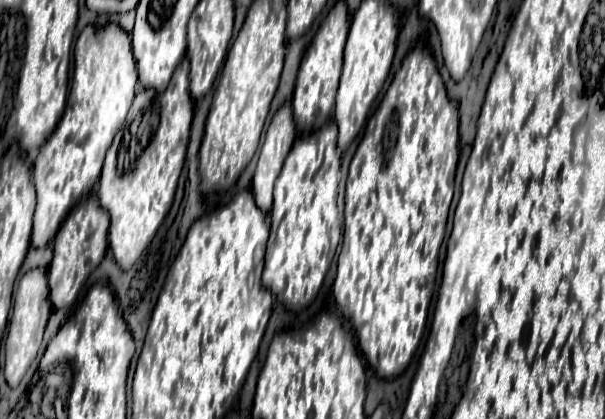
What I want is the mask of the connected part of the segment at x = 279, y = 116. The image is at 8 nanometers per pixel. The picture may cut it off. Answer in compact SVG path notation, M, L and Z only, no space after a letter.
M285 101L271 117L271 123L267 127L265 141L259 153L259 161L255 167L253 183L251 183L255 203L265 213L271 211L273 185L295 137L297 137L297 127L293 121L293 109L291 109L291 103Z

